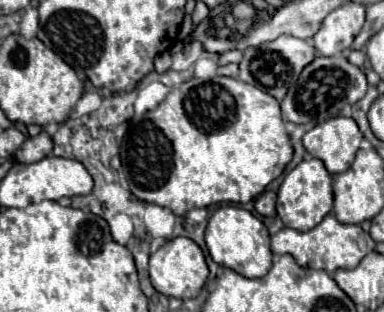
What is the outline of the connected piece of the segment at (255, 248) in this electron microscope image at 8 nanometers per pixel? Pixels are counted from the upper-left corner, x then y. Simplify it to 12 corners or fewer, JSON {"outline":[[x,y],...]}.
{"outline":[[226,204],[206,226],[216,264],[246,278],[272,266],[268,228]]}

